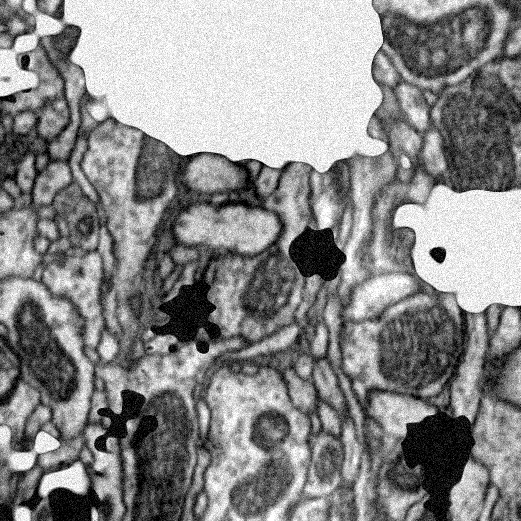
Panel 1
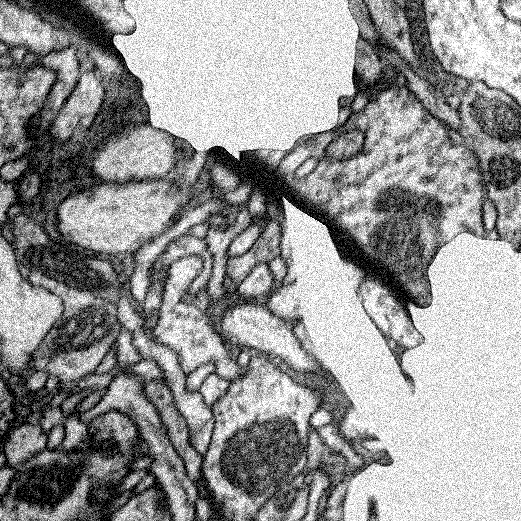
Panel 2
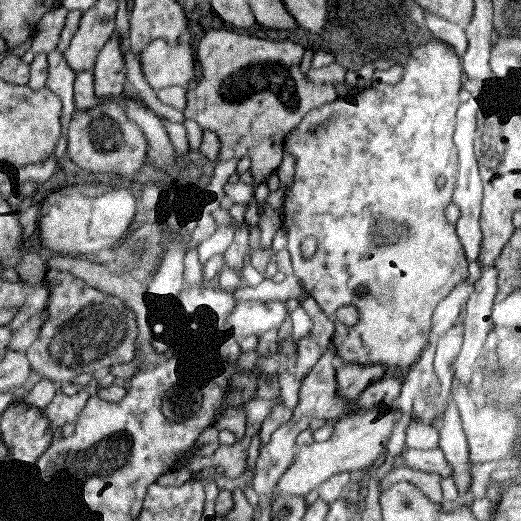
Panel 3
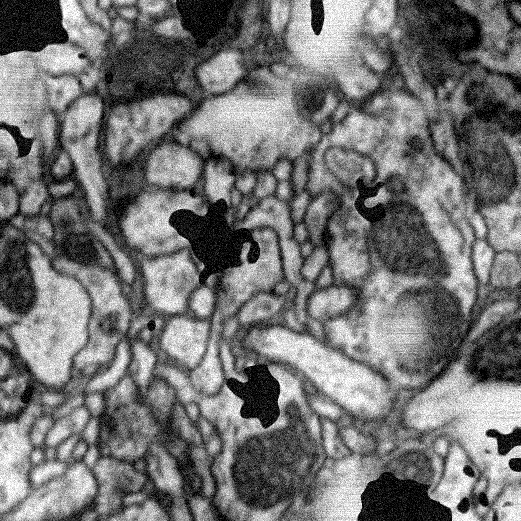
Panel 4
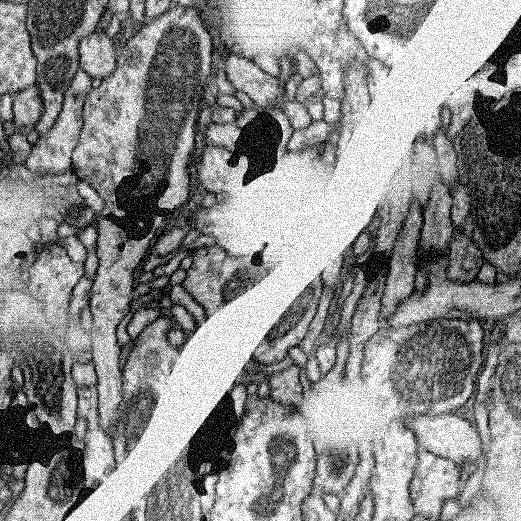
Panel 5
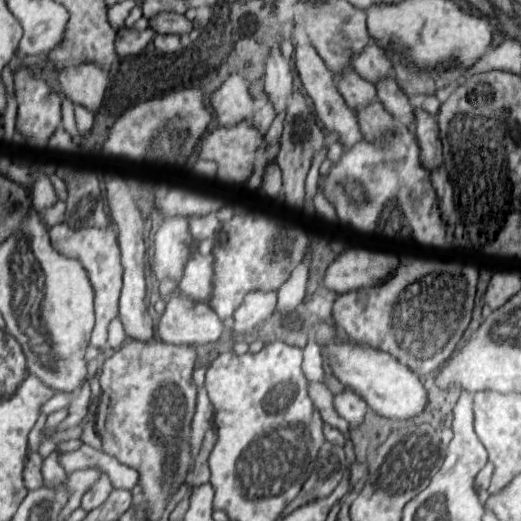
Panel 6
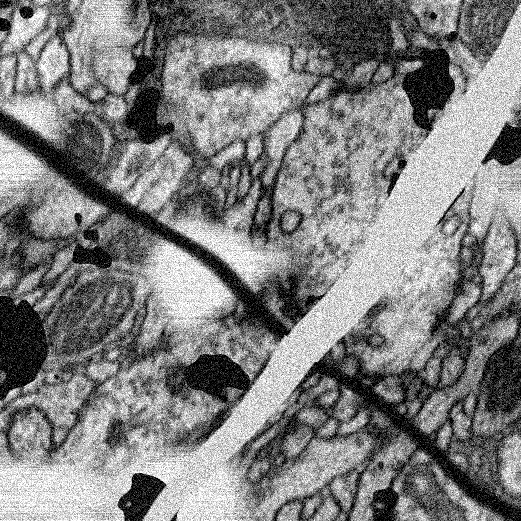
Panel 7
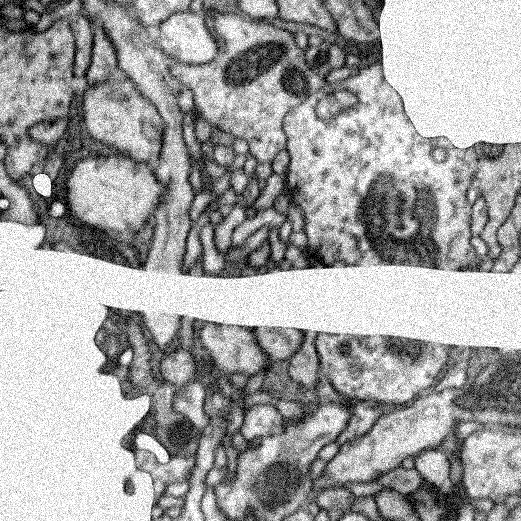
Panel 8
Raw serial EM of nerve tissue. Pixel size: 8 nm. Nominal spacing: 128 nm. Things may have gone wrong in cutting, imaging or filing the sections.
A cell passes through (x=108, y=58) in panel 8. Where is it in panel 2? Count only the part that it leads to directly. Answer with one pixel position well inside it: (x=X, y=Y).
(x=78, y=112)

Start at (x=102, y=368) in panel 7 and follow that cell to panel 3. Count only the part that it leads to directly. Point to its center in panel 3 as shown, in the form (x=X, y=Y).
(x=114, y=393)

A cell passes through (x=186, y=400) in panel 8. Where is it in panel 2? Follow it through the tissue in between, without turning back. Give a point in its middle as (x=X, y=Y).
(x=213, y=388)

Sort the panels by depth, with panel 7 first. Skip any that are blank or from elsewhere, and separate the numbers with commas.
7, 3, 8, 2, 4, 6, 1, 5

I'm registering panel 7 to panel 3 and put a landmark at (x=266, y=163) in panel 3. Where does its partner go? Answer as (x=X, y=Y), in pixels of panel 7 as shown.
(x=244, y=165)

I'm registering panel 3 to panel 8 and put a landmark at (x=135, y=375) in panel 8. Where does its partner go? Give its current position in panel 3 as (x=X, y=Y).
(x=138, y=351)

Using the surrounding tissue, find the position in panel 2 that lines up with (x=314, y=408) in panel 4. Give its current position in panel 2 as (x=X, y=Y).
(x=299, y=405)

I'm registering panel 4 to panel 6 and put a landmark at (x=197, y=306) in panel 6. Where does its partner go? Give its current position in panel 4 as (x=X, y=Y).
(x=192, y=326)

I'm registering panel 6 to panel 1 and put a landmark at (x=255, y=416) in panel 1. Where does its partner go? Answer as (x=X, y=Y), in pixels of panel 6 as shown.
(x=259, y=399)

